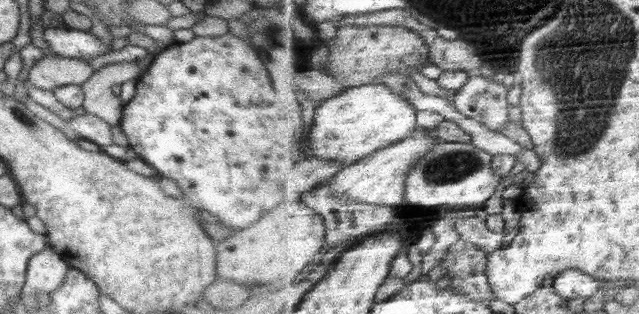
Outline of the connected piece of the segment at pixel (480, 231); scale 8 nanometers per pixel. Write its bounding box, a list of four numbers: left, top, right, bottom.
[454,217,504,254]

